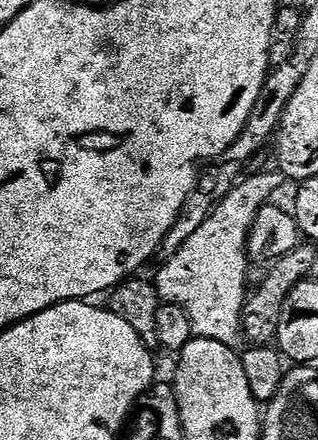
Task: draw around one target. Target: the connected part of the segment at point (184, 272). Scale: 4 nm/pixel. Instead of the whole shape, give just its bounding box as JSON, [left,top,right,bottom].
[155,171,283,348]

